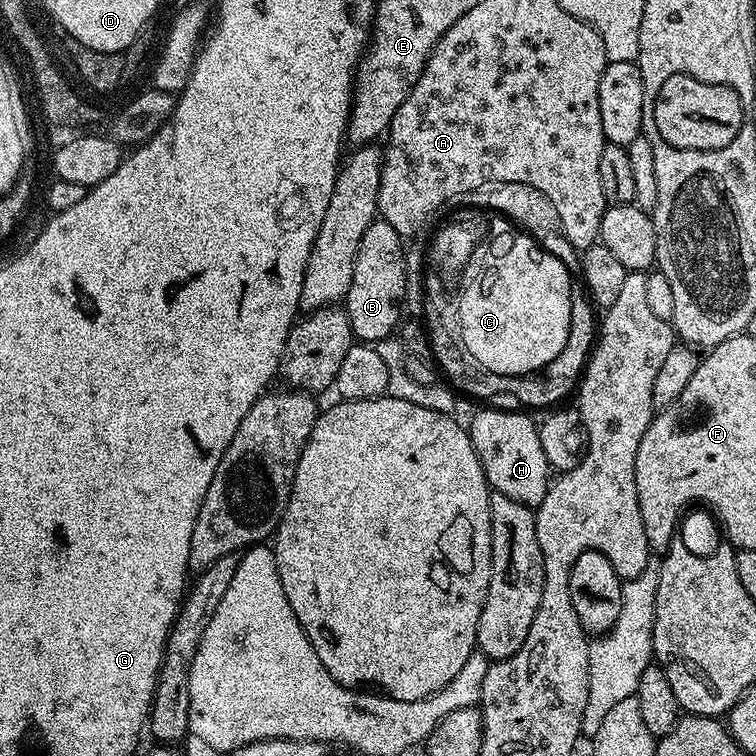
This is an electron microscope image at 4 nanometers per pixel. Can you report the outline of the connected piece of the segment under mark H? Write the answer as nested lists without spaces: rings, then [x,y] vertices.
[[[492,406],[481,407],[484,409],[474,413],[472,424],[467,425],[472,445],[488,479],[488,487],[492,492],[506,494],[506,498],[514,498],[514,502],[522,502],[535,510],[546,498],[550,483],[550,469],[546,454],[542,454],[539,427],[523,411],[499,412],[488,407]]]

